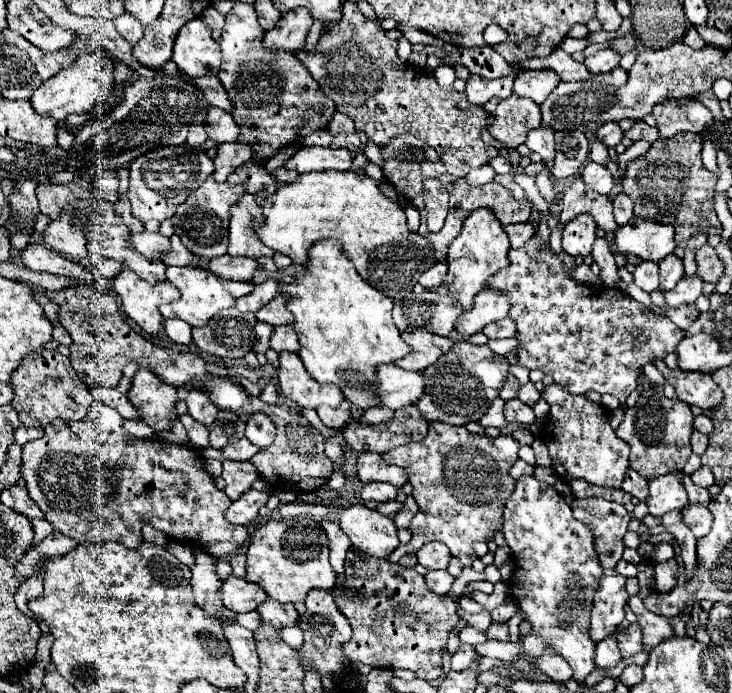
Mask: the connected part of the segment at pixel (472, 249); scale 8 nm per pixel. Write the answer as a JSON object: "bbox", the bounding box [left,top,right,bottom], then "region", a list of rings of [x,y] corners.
{"bbox":[443,209,509,309],"region":[[[475,209],[465,221],[463,221],[463,229],[459,233],[459,237],[449,245],[449,253],[447,253],[447,277],[443,281],[443,287],[449,293],[455,293],[455,297],[459,299],[463,309],[471,307],[473,297],[485,289],[487,281],[503,267],[509,265],[507,259],[507,251],[509,251],[509,237],[503,229],[503,225],[497,221],[497,217],[493,215],[491,209]]]}

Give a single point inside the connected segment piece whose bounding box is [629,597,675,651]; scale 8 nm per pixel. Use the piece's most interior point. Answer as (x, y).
(655, 628)

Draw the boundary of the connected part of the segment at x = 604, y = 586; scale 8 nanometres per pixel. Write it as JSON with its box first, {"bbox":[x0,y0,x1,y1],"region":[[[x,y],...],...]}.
{"bbox":[591,569,629,641],"region":[[[605,569],[601,575],[595,605],[591,609],[591,637],[595,637],[595,641],[605,639],[625,619],[625,605],[629,599],[625,581],[627,577],[619,575],[615,569]]]}

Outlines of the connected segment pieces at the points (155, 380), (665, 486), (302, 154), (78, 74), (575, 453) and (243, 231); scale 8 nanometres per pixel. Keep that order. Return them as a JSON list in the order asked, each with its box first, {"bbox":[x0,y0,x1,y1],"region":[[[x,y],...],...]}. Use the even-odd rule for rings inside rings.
[{"bbox":[129,367,177,431],"region":[[[141,367],[135,377],[133,377],[133,383],[131,383],[131,389],[129,389],[129,399],[131,403],[139,409],[139,413],[143,413],[143,417],[147,417],[147,423],[149,427],[153,427],[155,431],[163,431],[163,429],[171,429],[171,421],[177,419],[175,415],[175,403],[177,403],[177,389],[167,385],[165,381],[161,381],[153,371]]]},{"bbox":[645,471,687,515],"region":[[[671,471],[649,481],[649,497],[645,499],[651,515],[665,515],[673,509],[687,507],[687,491],[683,487],[683,471]]]},{"bbox":[287,147,351,173],"region":[[[301,147],[287,163],[287,169],[295,169],[297,173],[307,171],[347,171],[351,169],[351,155],[347,149],[333,147]]]},{"bbox":[31,53,115,121],"region":[[[81,53],[75,65],[71,65],[65,71],[59,71],[55,77],[37,87],[31,97],[31,103],[41,115],[65,121],[69,113],[89,113],[95,107],[95,103],[105,101],[113,89],[113,83],[115,83],[115,61],[109,55],[99,57],[97,53]]]},{"bbox":[541,383,629,487],"region":[[[553,383],[543,389],[541,397],[549,403],[551,411],[545,427],[541,429],[541,439],[549,447],[555,473],[565,479],[585,479],[593,485],[621,487],[629,471],[629,445],[617,437],[609,425],[607,411],[589,401],[585,395],[571,395],[563,385]]]},{"bbox":[229,195,275,257],"region":[[[243,195],[239,203],[235,203],[235,209],[231,209],[231,223],[229,223],[229,255],[231,257],[273,257],[275,251],[269,249],[255,237],[255,231],[251,231],[253,217],[261,217],[259,203],[251,195]]]}]

